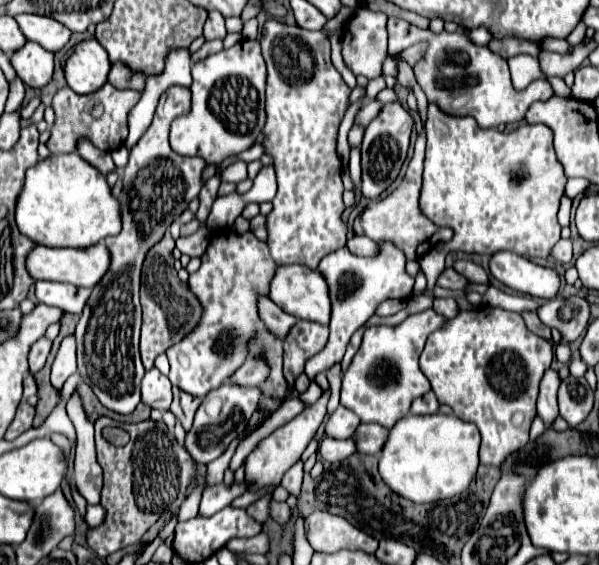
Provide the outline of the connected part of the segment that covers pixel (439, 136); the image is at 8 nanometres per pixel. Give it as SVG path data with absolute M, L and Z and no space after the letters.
M428 103L426 113L426 159L424 159L424 181L420 191L420 211L440 227L450 227L454 239L445 243L445 255L425 253L419 264L427 280L427 292L419 297L410 297L405 308L395 315L381 318L372 316L365 328L380 324L398 325L408 316L429 309L433 305L432 290L438 275L445 268L445 256L452 251L492 255L498 251L512 251L524 257L548 257L552 247L560 241L560 225L556 221L560 197L564 195L566 177L554 151L554 133L546 125L520 125L510 133L498 129L480 129L472 117L448 117L440 113L438 105Z

